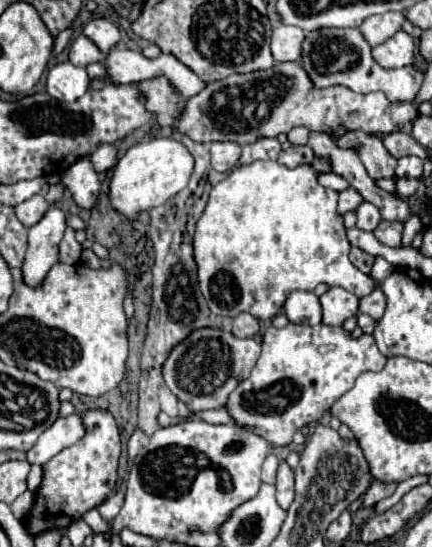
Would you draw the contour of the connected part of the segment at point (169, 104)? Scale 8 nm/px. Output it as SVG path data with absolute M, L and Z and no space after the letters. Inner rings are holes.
M165 75L135 83L135 87L139 95L145 97L145 109L155 115L161 127L177 125L185 101L181 99L179 91L169 83L169 79L165 79Z

